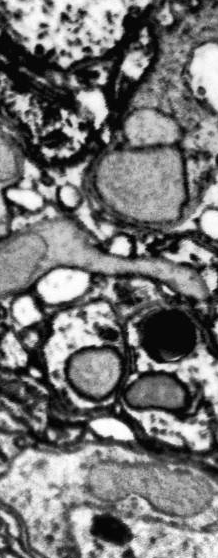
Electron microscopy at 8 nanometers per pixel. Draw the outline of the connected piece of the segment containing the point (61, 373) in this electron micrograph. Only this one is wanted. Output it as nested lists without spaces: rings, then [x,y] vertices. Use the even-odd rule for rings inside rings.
[[[93,300],[87,304],[73,304],[67,308],[57,310],[49,322],[47,322],[49,334],[45,336],[45,340],[41,342],[41,364],[43,364],[43,372],[45,372],[45,382],[53,388],[55,392],[55,400],[59,402],[61,408],[71,410],[71,412],[93,412],[99,408],[111,408],[115,404],[113,396],[107,396],[103,400],[95,400],[89,396],[79,394],[73,384],[67,378],[67,362],[73,354],[77,354],[79,350],[87,350],[87,348],[105,348],[105,346],[119,346],[119,342],[123,344],[123,332],[121,332],[121,324],[119,318],[113,310],[113,306],[107,300]]]

